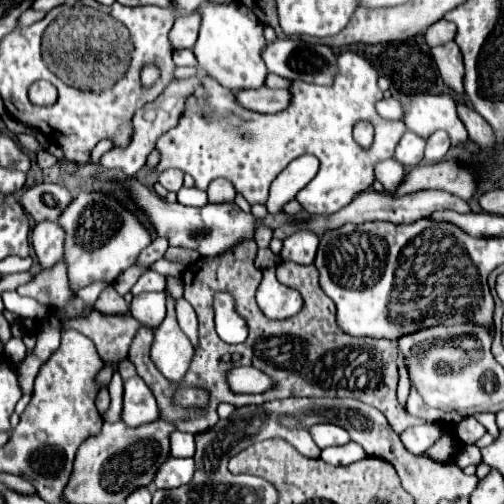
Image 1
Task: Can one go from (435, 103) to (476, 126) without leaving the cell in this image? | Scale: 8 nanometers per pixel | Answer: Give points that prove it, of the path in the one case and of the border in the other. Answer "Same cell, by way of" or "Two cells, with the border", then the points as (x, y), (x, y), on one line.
Two cells, with the border (457, 100), (456, 111), (459, 115), (459, 118), (461, 119), (461, 122), (463, 122), (465, 128), (467, 129), (468, 139)

